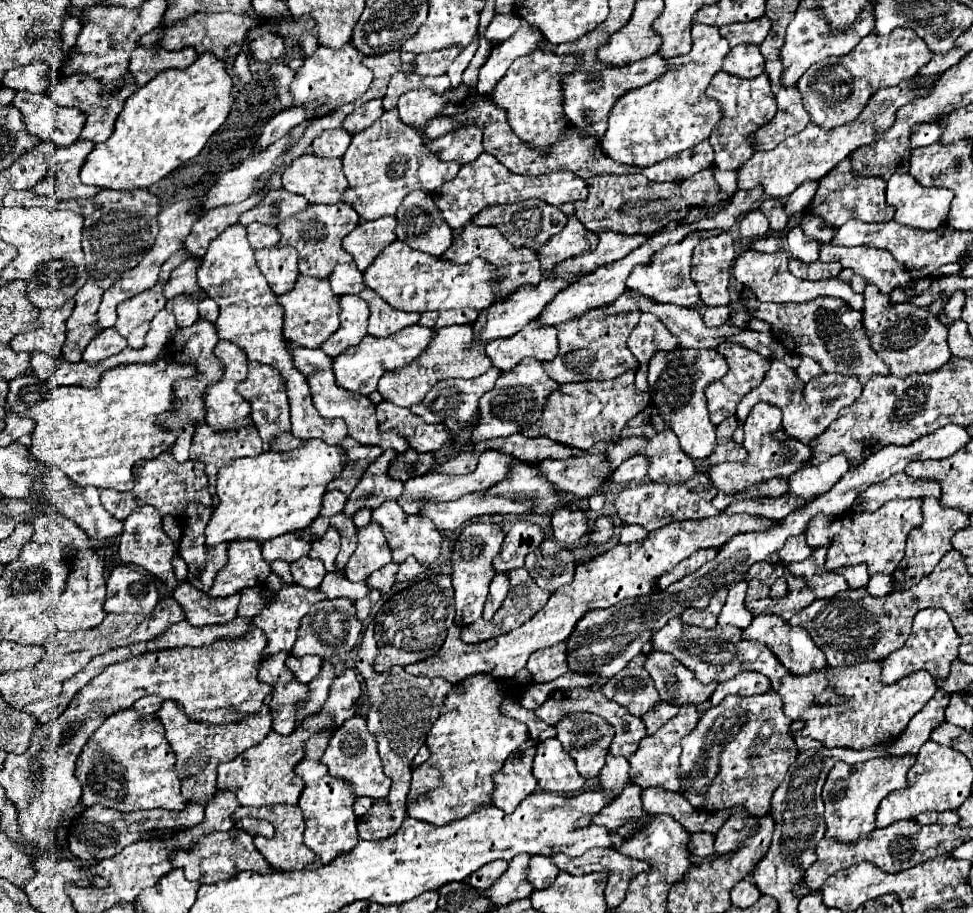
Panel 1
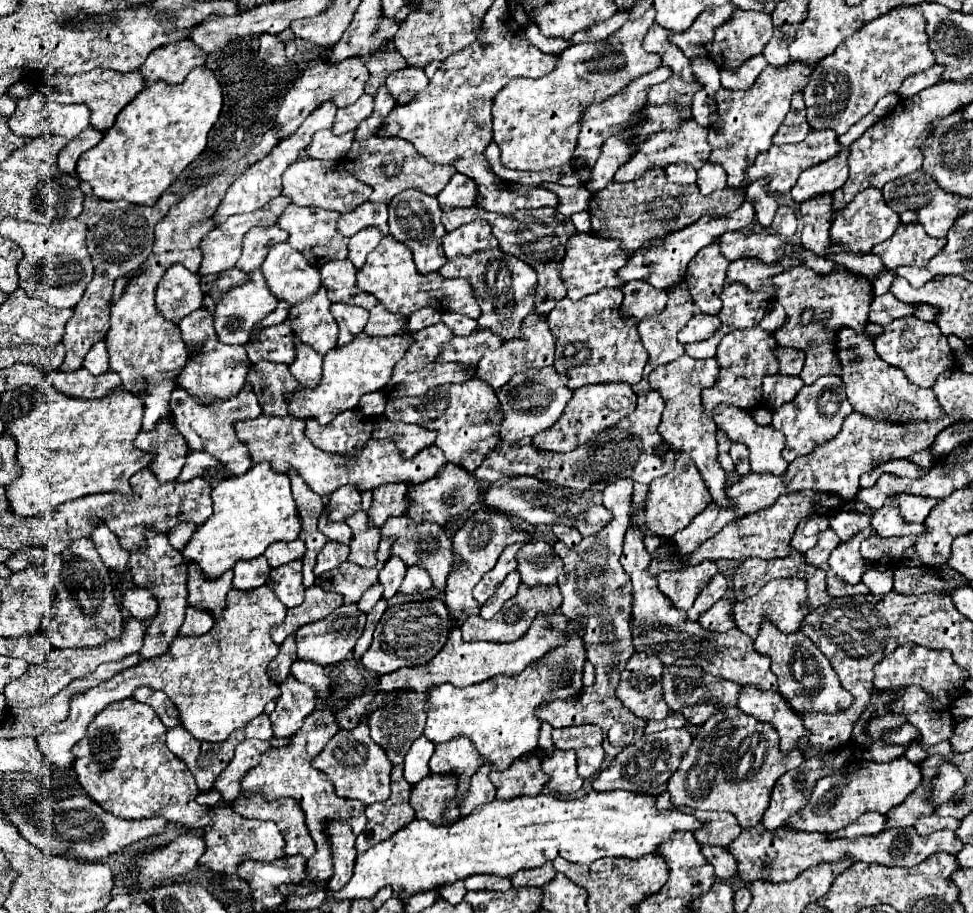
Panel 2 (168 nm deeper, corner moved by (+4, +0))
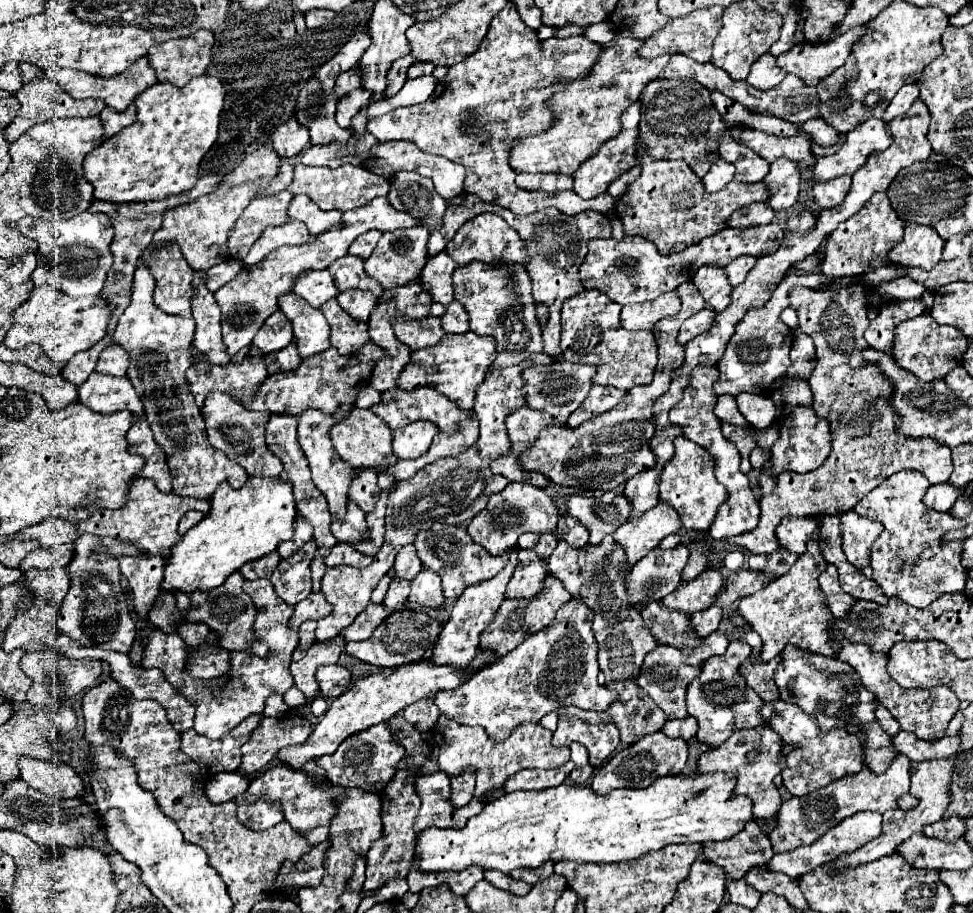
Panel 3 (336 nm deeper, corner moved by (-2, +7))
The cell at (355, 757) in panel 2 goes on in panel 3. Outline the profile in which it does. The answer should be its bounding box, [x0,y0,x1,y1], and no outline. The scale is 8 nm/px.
[316,723,404,793]

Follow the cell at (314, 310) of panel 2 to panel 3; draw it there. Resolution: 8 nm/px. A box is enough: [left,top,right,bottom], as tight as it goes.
[320,299,370,355]

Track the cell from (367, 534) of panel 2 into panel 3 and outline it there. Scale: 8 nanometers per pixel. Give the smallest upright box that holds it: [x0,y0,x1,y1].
[332,501,368,543]

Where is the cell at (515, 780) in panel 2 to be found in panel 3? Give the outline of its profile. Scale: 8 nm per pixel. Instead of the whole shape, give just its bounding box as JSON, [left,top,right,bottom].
[504,763,574,791]

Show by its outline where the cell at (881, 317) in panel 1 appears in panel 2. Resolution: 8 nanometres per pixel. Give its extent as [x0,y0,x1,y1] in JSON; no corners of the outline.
[874,316,954,388]

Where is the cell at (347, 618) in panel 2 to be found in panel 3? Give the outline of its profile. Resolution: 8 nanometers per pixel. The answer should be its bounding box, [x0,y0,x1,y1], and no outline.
[338,603,388,643]

